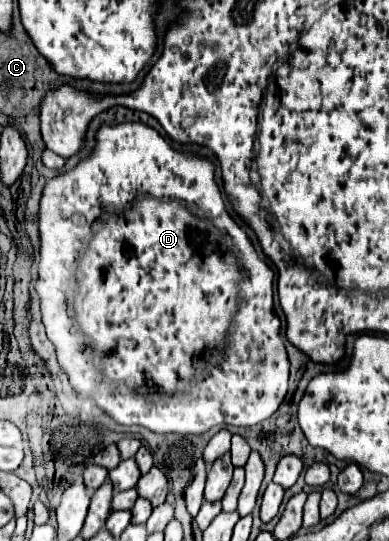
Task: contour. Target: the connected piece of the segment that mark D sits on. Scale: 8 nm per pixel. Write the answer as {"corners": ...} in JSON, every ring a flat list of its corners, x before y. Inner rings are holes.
{"corners":[[126,122,126,124,118,124,118,126,102,126,96,140,98,140,96,150,90,154,88,160,80,162,74,170,58,176,46,184,46,188,42,192,42,200,40,200,40,220,38,220,42,246,40,246,40,266,38,266,36,292,38,292,40,304,42,304,42,320,44,320,48,338,56,346,58,362,60,362,62,370,70,376,70,382,78,390,78,396,92,398,98,404,98,408,102,408,106,414,110,414,118,424,126,424,126,426,140,424,140,426,144,426,152,432,158,432,158,434,170,434,170,432,174,432,174,434,204,434,216,424,254,426,254,424,270,418,278,410,280,402,286,396,288,368,290,368,286,348,284,348,284,342,280,336,280,318,276,318,274,306,272,306,274,272,270,270,270,266,264,260,258,258,246,232,226,212,222,194,214,182,214,166,200,156,172,150,172,146,154,128,148,128,144,124],[106,204,114,206,118,216,112,216,108,222,102,222,100,228,96,232,92,232,92,224,102,216],[220,348,222,348,222,356,220,356,220,360,216,360,218,364,210,370,210,360,220,354]]}

